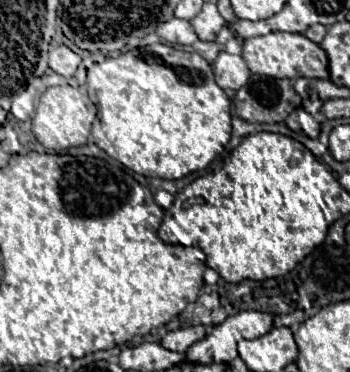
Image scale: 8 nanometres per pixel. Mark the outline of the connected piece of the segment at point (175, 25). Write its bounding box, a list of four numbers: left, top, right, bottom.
[157,18,199,44]

